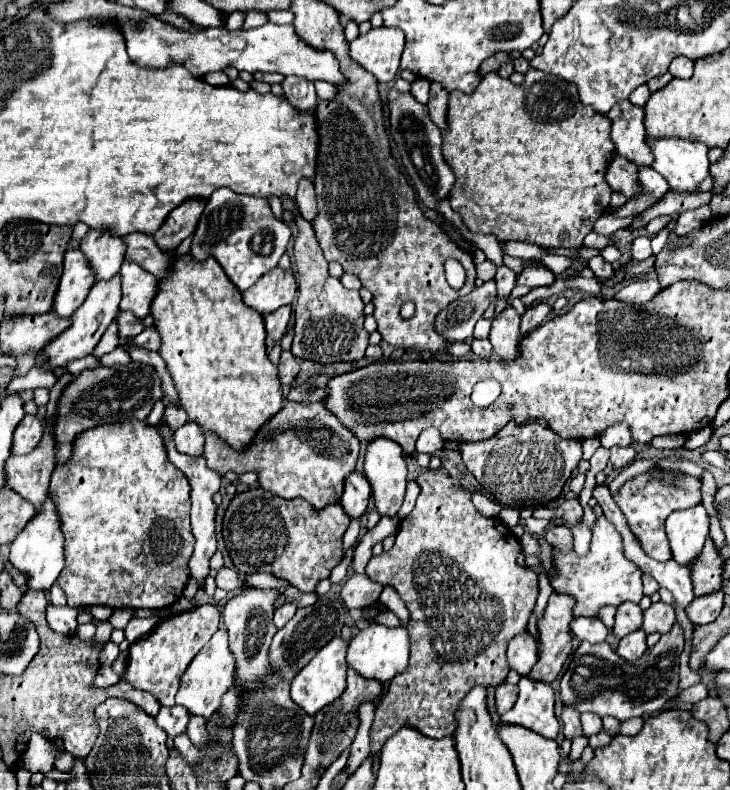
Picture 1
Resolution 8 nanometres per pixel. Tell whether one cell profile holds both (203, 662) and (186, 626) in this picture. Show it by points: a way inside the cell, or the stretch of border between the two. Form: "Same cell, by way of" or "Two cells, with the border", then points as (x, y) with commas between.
Two cells, with the border (176, 705), (175, 696), (178, 692), (183, 672), (191, 663), (191, 660), (199, 653), (199, 650), (209, 642), (219, 628)

